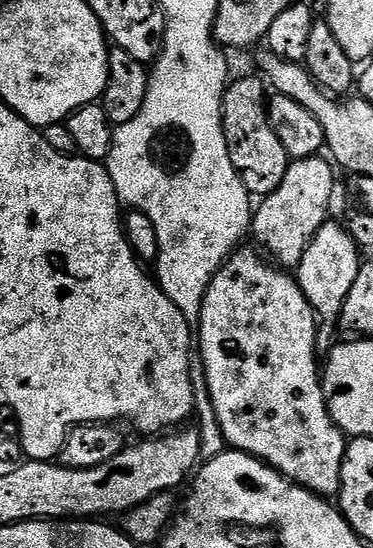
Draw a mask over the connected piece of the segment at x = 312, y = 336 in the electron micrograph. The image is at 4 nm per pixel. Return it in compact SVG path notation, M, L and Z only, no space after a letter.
M239 248L223 262L221 268L214 273L213 280L208 284L200 308L200 316L196 320L196 350L202 355L204 372L207 373L208 392L211 393L216 420L219 421L220 431L223 432L223 438L229 449L239 450L241 454L251 454L252 457L259 458L262 462L268 463L273 470L279 470L289 482L303 486L305 490L310 490L316 495L337 495L342 488L342 465L348 438L332 420L332 416L328 412L328 404L324 400L318 353L319 319L305 298L304 292L298 286L297 277L269 261L262 262L263 255L257 249L254 250Z

